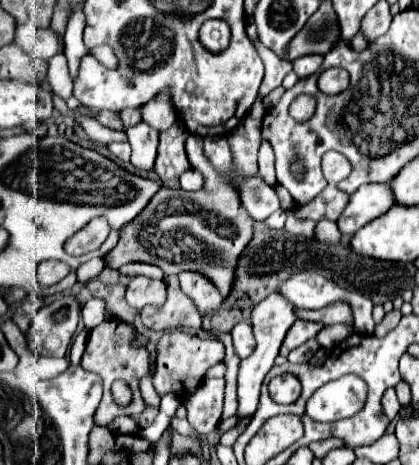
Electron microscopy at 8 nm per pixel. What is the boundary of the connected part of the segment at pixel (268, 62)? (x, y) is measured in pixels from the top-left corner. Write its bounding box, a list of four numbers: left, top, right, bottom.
[255,43,293,97]

